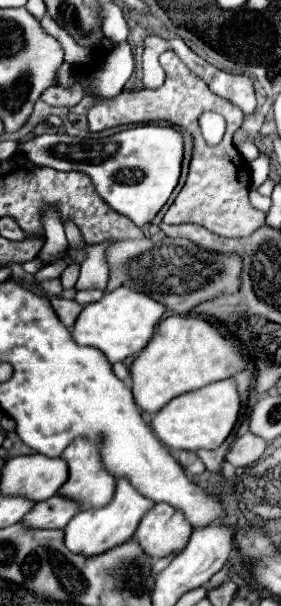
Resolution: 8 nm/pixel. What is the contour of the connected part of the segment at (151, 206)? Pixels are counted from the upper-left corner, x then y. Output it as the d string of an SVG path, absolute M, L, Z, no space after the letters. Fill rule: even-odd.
M134 126L108 138L74 138L68 134L40 134L30 142L22 142L18 150L36 166L54 170L78 170L90 176L98 196L116 212L128 216L136 226L144 228L166 204L180 178L182 136L168 126ZM108 146L116 146L110 154Z

